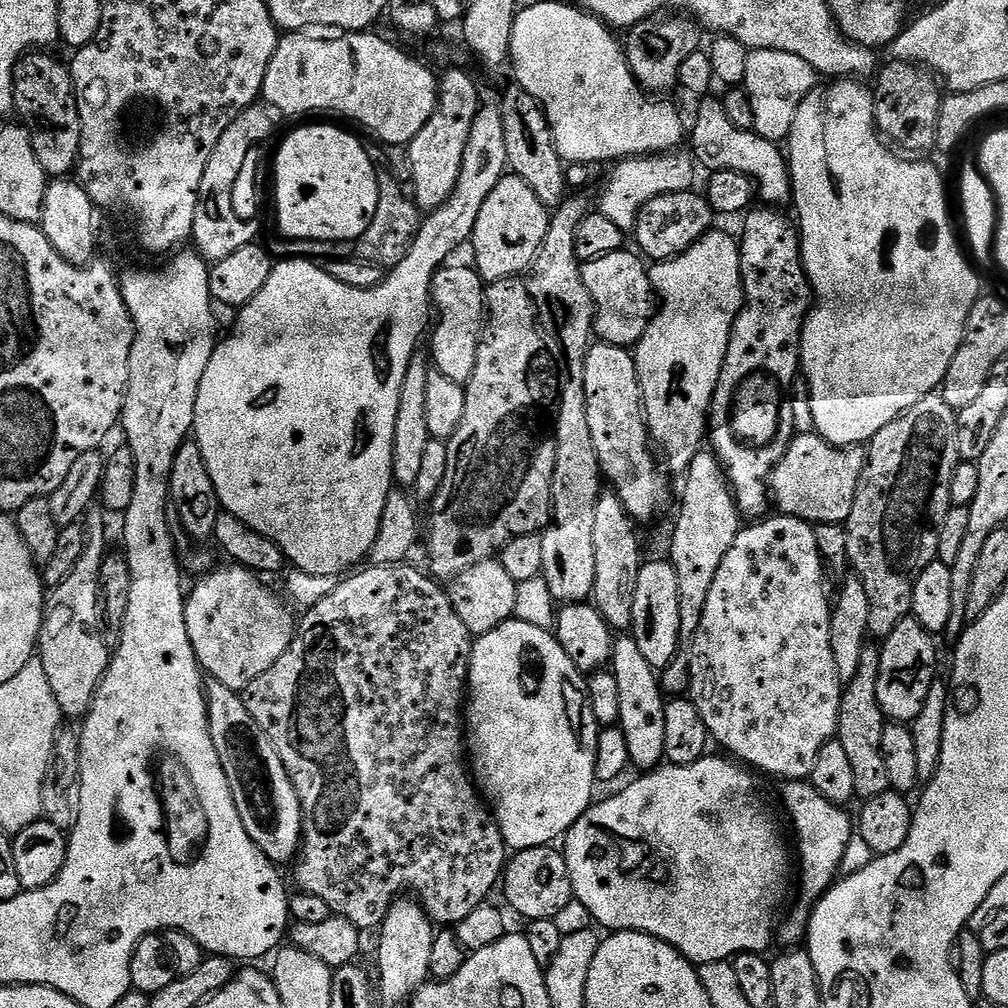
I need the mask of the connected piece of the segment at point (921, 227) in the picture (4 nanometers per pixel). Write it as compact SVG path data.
M836 78L825 84L828 84L825 88L824 85L817 86L802 102L802 106L798 106L798 114L794 114L794 126L790 126L786 141L786 156L792 173L792 200L796 204L795 215L800 229L800 259L804 261L804 270L808 274L813 293L817 297L836 296L836 300L821 308L813 307L805 316L804 328L800 332L800 367L809 386L816 435L839 448L854 448L867 445L878 434L878 430L882 430L882 426L890 426L890 422L910 410L910 406L933 395L944 383L946 370L950 370L950 362L954 362L954 354L958 354L958 346L964 341L966 318L974 302L982 295L982 280L980 276L976 277L977 269L972 264L973 269L968 265L967 258L956 245L952 220L948 217L948 196L944 193L944 180L940 177L939 170L934 165L927 164L924 161L927 159L905 158L885 143L876 130L872 101L874 92L869 85L868 88L864 85L867 83L856 78Z

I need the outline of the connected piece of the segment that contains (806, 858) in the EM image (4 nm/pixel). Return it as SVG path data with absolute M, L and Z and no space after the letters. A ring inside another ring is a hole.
M790 780L783 788L784 808L792 819L792 828L796 831L796 848L800 851L800 896L804 900L798 901L796 909L783 917L778 936L788 946L796 946L799 940L801 943L805 939L813 902L821 900L841 875L842 854L846 854L846 846L850 846L852 841L854 820L844 813L845 809L841 805L828 801L808 780Z

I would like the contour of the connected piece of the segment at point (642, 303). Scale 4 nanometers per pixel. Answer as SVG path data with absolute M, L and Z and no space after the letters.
M621 250L606 254L606 258L583 261L582 278L586 282L586 290L590 290L592 295L592 304L596 307L595 339L619 348L631 349L640 343L652 317L658 311L658 293L652 286L652 279L648 277L645 261L635 251L628 251Z

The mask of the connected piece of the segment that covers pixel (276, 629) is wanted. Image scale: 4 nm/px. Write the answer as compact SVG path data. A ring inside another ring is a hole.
M240 564L225 565L213 572L205 571L193 588L191 585L184 602L186 634L190 634L201 669L222 686L244 694L254 678L266 674L286 654L296 636L298 616L293 605L281 593L280 597L267 588L257 573Z

